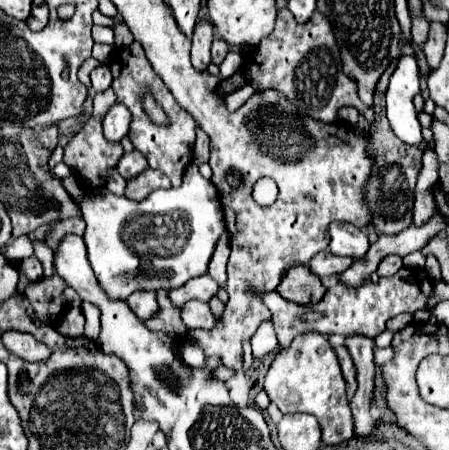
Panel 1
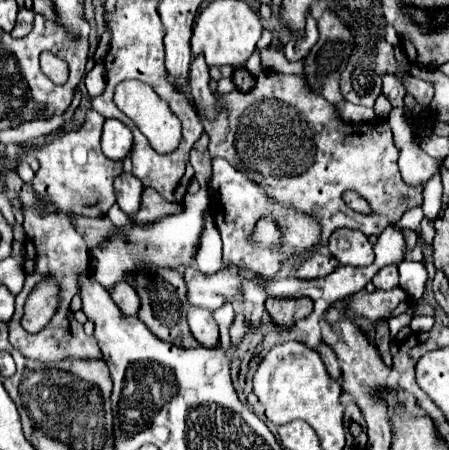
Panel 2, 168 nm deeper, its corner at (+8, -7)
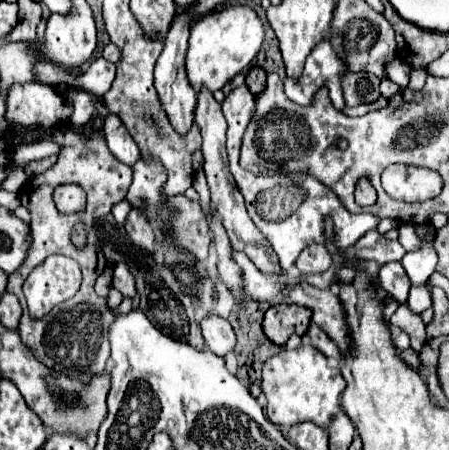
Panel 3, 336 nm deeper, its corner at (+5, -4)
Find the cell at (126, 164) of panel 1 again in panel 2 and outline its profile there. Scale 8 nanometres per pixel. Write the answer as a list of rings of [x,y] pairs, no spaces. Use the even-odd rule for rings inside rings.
[[[124,172],[114,180],[114,190],[116,190],[116,204],[126,214],[134,214],[140,206],[140,192],[144,190],[142,182],[132,172]]]

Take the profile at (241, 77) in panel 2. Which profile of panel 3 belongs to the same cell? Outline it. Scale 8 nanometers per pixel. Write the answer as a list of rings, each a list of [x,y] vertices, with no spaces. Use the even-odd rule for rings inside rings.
[[[251,67],[249,73],[247,73],[245,85],[249,87],[249,91],[253,95],[259,95],[265,89],[265,85],[267,85],[267,73],[261,67]]]

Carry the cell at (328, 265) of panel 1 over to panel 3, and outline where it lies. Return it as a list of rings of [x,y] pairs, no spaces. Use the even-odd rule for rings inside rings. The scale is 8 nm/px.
[[[307,245],[295,261],[295,267],[301,275],[315,275],[331,267],[331,255],[325,245]]]

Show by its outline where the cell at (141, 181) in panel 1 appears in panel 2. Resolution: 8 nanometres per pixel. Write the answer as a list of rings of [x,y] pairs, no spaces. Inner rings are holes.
[[[144,188],[140,210],[132,216],[132,220],[136,220],[136,222],[152,222],[152,220],[156,220],[160,216],[180,212],[180,208],[182,208],[182,204],[166,202],[154,188]]]

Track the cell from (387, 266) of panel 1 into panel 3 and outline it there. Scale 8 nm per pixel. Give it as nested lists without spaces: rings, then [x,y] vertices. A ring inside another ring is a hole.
[[[387,263],[379,271],[379,285],[387,291],[389,297],[393,297],[399,303],[405,303],[409,297],[409,277],[401,263]]]

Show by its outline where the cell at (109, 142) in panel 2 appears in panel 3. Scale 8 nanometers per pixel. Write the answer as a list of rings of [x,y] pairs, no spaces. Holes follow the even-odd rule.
[[[109,115],[109,117],[105,119],[103,133],[105,133],[105,139],[107,139],[109,151],[111,151],[111,153],[115,155],[115,159],[119,159],[121,163],[133,165],[133,163],[141,157],[137,143],[133,141],[133,137],[129,135],[129,131],[125,129],[125,125],[119,121],[117,115]]]

